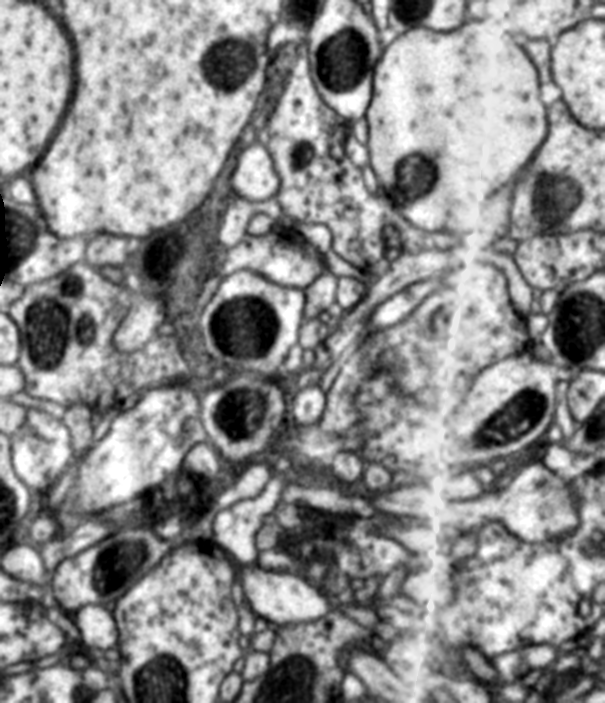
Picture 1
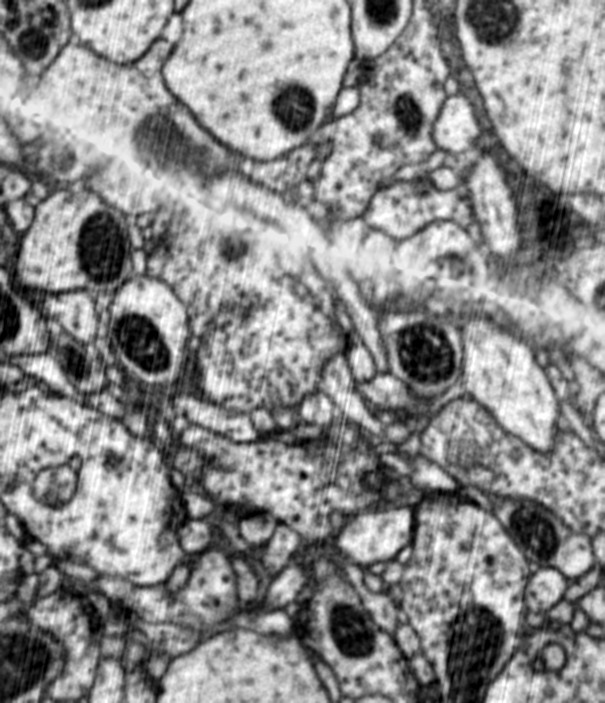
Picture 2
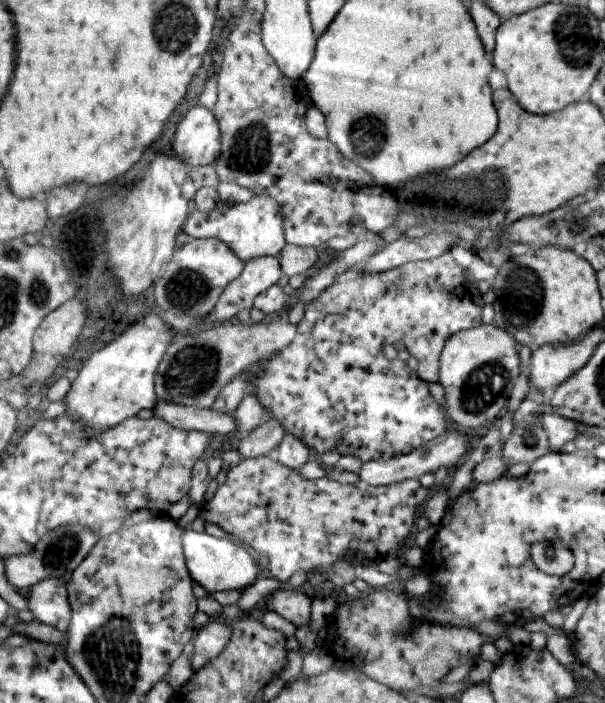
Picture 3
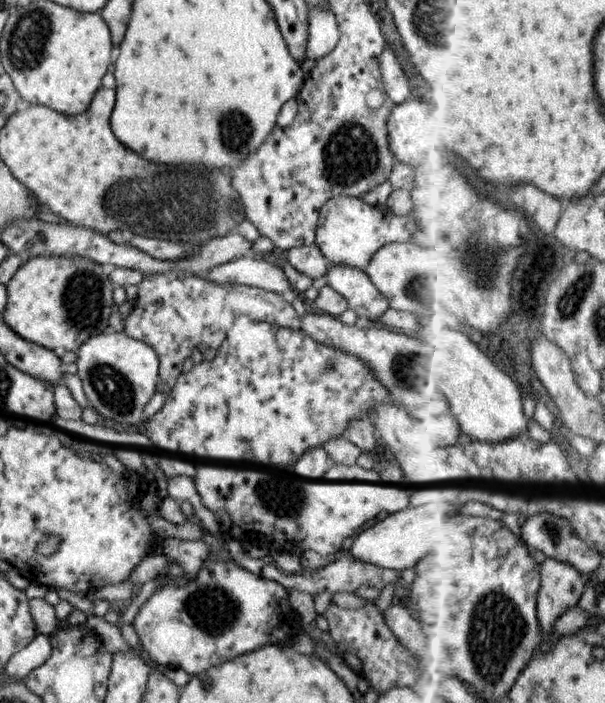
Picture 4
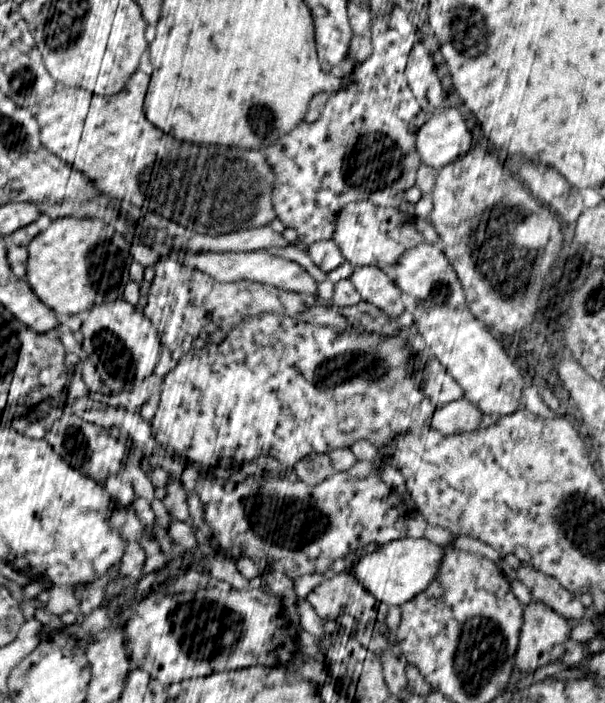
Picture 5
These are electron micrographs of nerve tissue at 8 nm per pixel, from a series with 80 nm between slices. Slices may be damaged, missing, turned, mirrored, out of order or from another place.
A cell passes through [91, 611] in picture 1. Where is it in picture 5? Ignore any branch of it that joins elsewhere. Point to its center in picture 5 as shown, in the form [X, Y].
[545, 635]

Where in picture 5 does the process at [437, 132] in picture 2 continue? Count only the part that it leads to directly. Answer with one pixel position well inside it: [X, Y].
[445, 139]

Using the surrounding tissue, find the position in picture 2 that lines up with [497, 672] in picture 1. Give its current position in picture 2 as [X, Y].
[142, 606]

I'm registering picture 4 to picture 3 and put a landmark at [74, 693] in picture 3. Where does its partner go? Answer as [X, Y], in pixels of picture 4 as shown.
[532, 682]

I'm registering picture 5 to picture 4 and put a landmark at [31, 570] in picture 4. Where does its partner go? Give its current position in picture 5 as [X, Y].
[20, 566]

